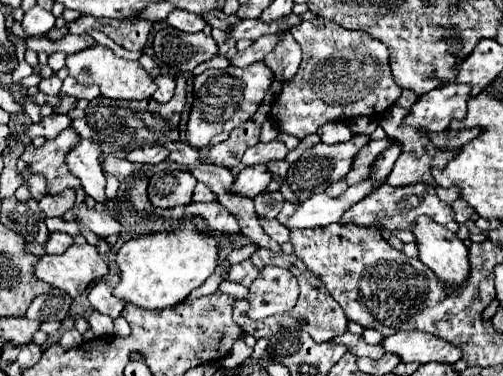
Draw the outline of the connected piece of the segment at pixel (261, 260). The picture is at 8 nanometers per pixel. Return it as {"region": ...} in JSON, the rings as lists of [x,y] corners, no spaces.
{"region":[[[258,249],[250,259],[254,261],[254,265],[256,265],[258,269],[262,269],[262,267],[266,267],[266,265],[280,265],[280,267],[286,267],[286,269],[290,269],[292,273],[296,273],[300,294],[298,297],[298,305],[296,305],[292,311],[282,313],[282,315],[276,315],[276,317],[262,319],[262,321],[252,321],[250,317],[246,317],[248,303],[246,303],[246,301],[238,301],[238,303],[234,305],[234,317],[236,317],[236,323],[244,329],[246,335],[252,335],[252,337],[256,337],[256,339],[260,339],[260,337],[270,337],[270,335],[274,335],[280,327],[290,327],[290,325],[294,325],[296,329],[306,329],[314,341],[324,343],[324,341],[332,341],[334,337],[344,335],[344,333],[348,331],[348,319],[346,319],[342,307],[332,299],[332,295],[328,293],[328,289],[324,287],[324,283],[320,281],[320,277],[316,277],[316,273],[312,273],[296,255],[272,253],[272,251],[268,251],[268,249]]]}

